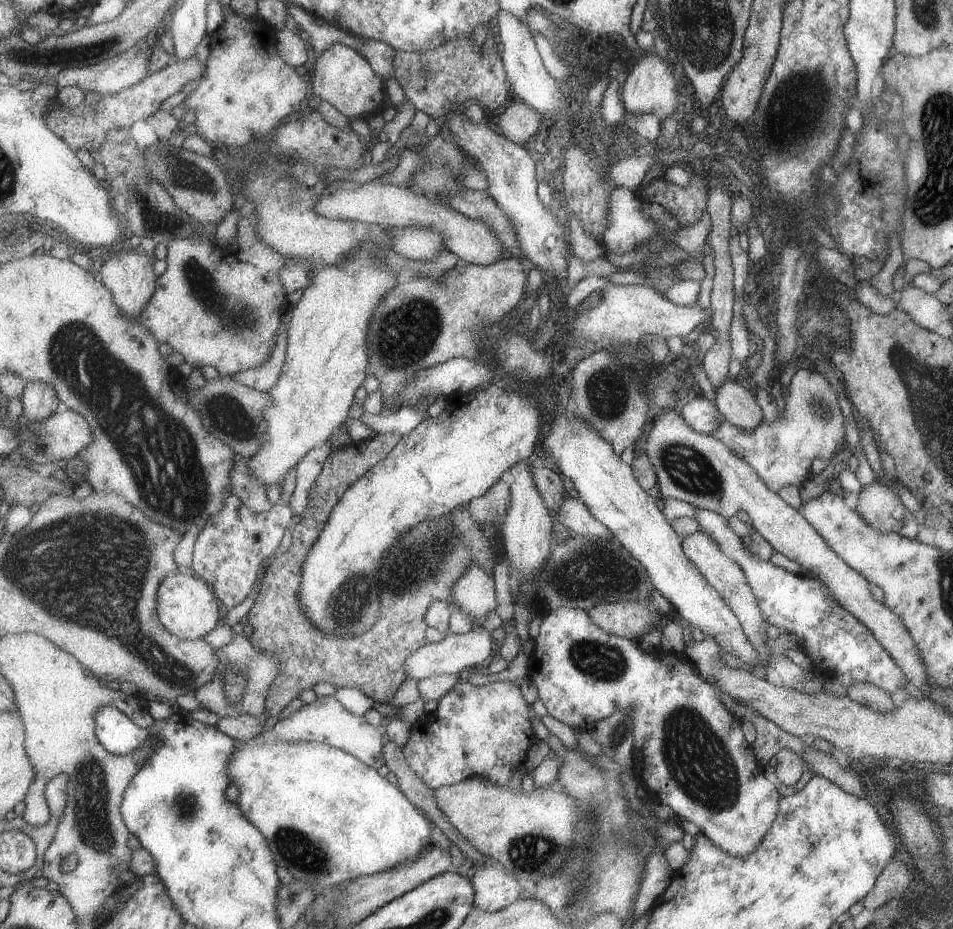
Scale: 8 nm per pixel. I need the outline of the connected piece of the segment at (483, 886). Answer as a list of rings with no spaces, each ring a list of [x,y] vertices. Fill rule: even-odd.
[[[501,864],[481,866],[473,882],[477,892],[475,906],[487,912],[499,912],[525,896],[525,888],[521,888],[521,882],[513,874],[509,874]]]

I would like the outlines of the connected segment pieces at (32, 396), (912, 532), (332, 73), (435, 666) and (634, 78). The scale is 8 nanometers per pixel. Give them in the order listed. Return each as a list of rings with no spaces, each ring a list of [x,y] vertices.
[[[35,382],[25,386],[21,402],[25,406],[25,420],[29,424],[45,424],[57,414],[61,400],[57,398],[55,388],[51,388],[47,382]]]
[[[873,482],[861,490],[857,504],[859,512],[873,528],[879,528],[879,532],[893,532],[915,540],[921,530],[917,528],[913,514],[901,506],[901,500],[895,494],[895,484],[881,482],[883,484]]]
[[[335,44],[329,50],[321,52],[321,56],[315,58],[315,82],[313,82],[313,96],[325,98],[331,106],[337,108],[347,120],[349,118],[359,118],[359,120],[369,120],[377,114],[381,114],[387,108],[389,94],[387,94],[387,84],[377,72],[371,68],[371,62],[357,50],[345,46],[345,44]]]
[[[475,628],[469,634],[455,634],[449,632],[447,636],[443,636],[439,642],[429,642],[427,646],[423,646],[419,652],[415,652],[415,656],[407,658],[407,670],[409,670],[409,678],[421,682],[423,678],[429,676],[437,676],[437,674],[447,674],[447,676],[457,676],[461,674],[465,668],[479,668],[491,654],[493,650],[499,650],[497,640],[493,640],[493,630],[487,628]]]
[[[647,54],[641,56],[641,60],[635,64],[635,68],[629,72],[621,96],[623,96],[623,106],[625,106],[625,118],[627,116],[641,116],[641,114],[655,114],[661,122],[665,118],[669,118],[669,114],[673,114],[679,104],[681,98],[675,92],[675,76],[671,74],[671,68],[657,56],[657,54]]]

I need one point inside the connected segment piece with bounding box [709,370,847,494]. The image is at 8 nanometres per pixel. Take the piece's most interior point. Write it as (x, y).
(780, 453)

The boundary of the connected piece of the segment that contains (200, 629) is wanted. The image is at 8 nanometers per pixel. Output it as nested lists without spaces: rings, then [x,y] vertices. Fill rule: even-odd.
[[[187,574],[169,576],[161,584],[161,588],[159,588],[159,616],[171,634],[175,634],[181,640],[191,640],[191,642],[203,640],[217,626],[225,624],[221,620],[221,606],[219,606],[219,598],[215,596],[215,590],[211,590],[211,586],[205,580],[187,576]]]

